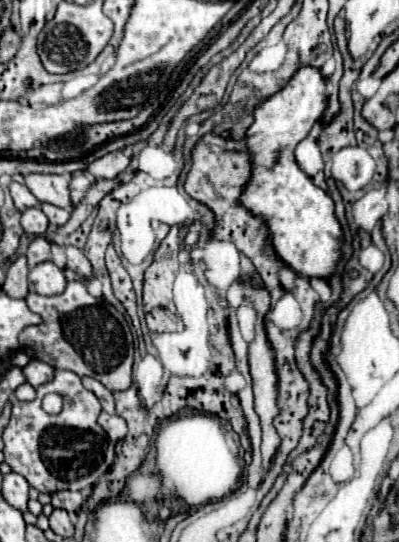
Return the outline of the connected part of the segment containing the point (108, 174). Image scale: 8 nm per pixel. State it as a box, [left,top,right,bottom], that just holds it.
[88,150,130,178]

